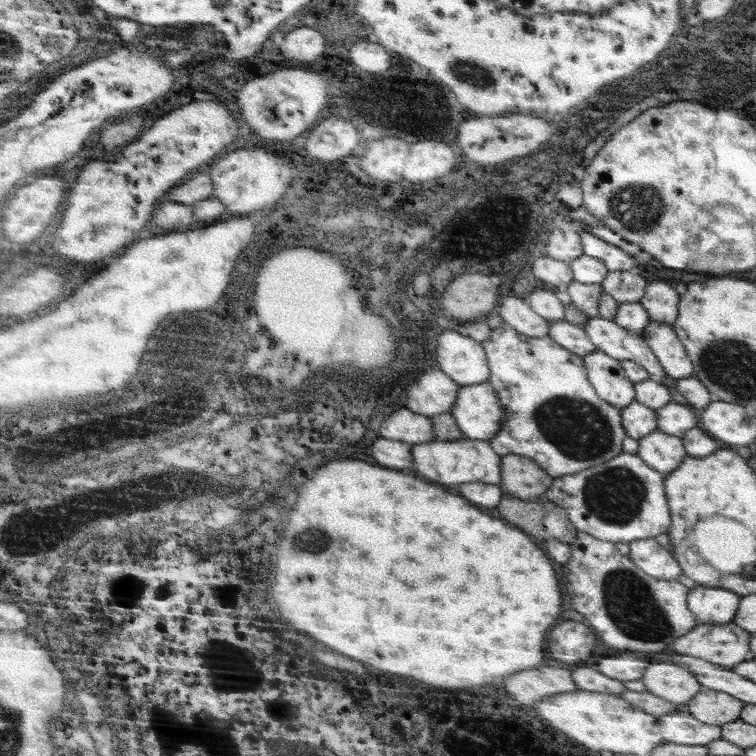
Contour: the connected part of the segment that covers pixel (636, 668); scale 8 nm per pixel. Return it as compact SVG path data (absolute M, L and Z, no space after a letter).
M601 656L601 660L597 662L597 672L613 678L617 682L625 682L625 680L641 680L643 672L645 672L647 664L641 660L635 660L635 656Z

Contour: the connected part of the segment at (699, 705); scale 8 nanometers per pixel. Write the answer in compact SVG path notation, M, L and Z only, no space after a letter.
M701 688L685 706L683 710L691 714L695 720L711 726L723 726L735 722L743 710L743 702L727 696L725 692L711 692Z

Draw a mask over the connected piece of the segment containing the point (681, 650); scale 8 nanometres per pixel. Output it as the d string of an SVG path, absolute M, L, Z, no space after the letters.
M695 622L695 626L675 638L671 646L679 656L695 656L721 668L733 668L749 658L749 638L751 634L733 622L719 626Z

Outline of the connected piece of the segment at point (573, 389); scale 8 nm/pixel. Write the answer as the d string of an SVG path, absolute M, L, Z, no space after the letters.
M505 320L483 346L491 368L487 382L497 390L505 410L501 432L489 440L501 458L525 456L557 480L623 454L621 446L627 434L621 426L621 414L615 406L597 398L581 356L561 348L549 336L531 338L521 334Z

